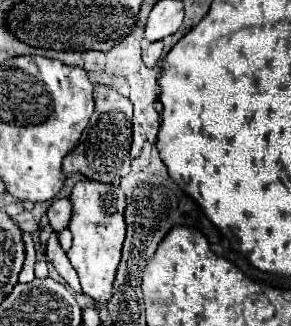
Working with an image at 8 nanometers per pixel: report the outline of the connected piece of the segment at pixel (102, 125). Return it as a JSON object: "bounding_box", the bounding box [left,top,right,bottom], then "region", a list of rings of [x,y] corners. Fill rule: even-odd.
{"bounding_box":[62,86,132,184],"region":[[[110,86],[94,88],[96,110],[82,132],[80,144],[72,150],[64,164],[62,172],[66,178],[80,174],[86,180],[96,180],[102,184],[118,184],[130,172],[130,144],[132,144],[132,102]]]}

